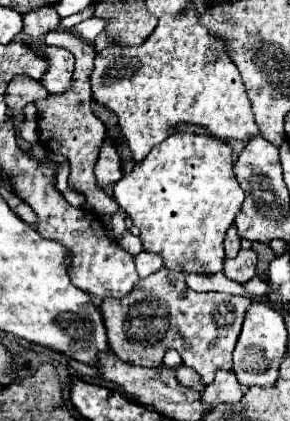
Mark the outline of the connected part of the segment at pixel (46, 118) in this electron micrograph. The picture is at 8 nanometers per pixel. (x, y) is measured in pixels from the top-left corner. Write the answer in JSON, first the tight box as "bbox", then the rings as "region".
{"bbox":[36,31,120,215],"region":[[[50,31],[46,35],[46,43],[66,47],[68,51],[72,51],[75,57],[75,66],[70,91],[66,91],[62,97],[48,97],[48,99],[36,103],[40,145],[48,153],[60,153],[66,157],[66,161],[72,165],[72,185],[74,185],[74,189],[78,189],[80,193],[86,195],[90,211],[114,215],[120,211],[120,205],[116,205],[114,199],[110,199],[104,191],[98,189],[96,177],[94,177],[94,163],[98,157],[98,149],[100,149],[100,143],[106,135],[106,127],[104,127],[102,119],[98,119],[90,109],[90,73],[94,69],[96,51],[92,45],[88,45],[86,41],[82,41],[80,37],[68,33],[68,31]]]}

